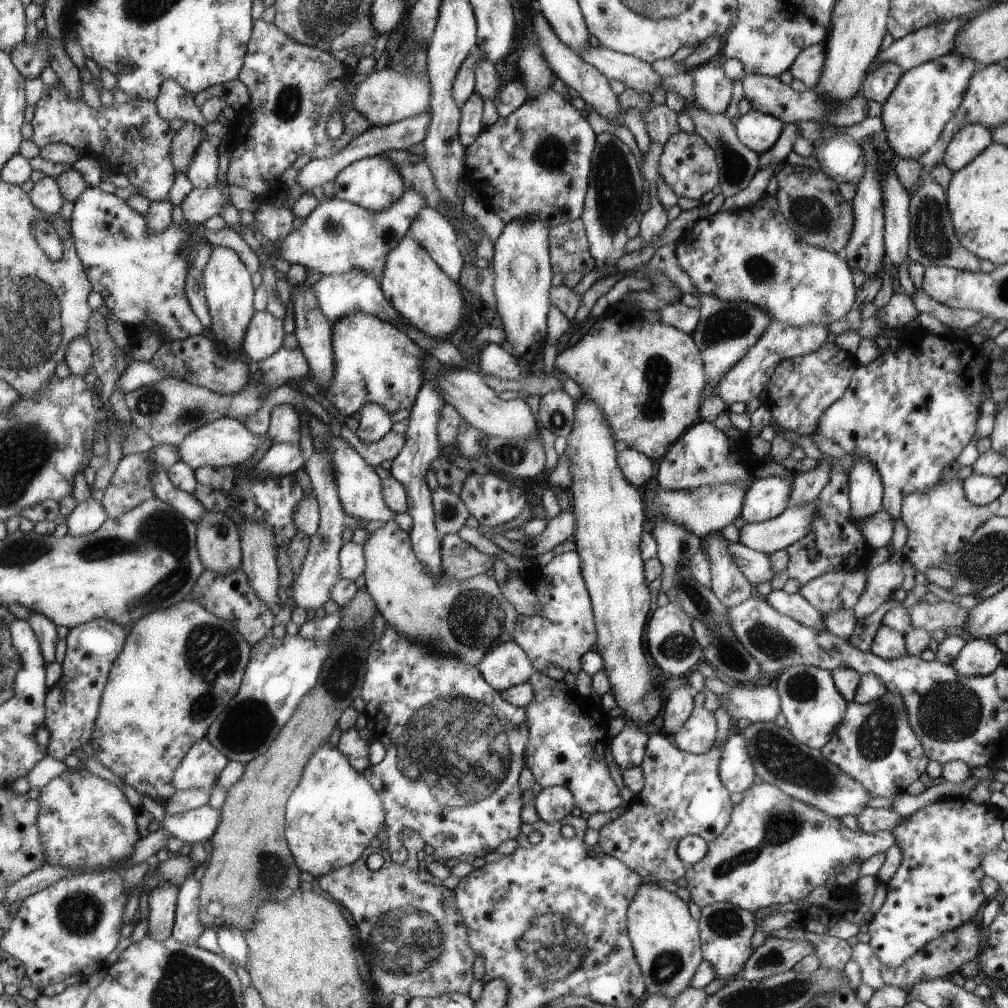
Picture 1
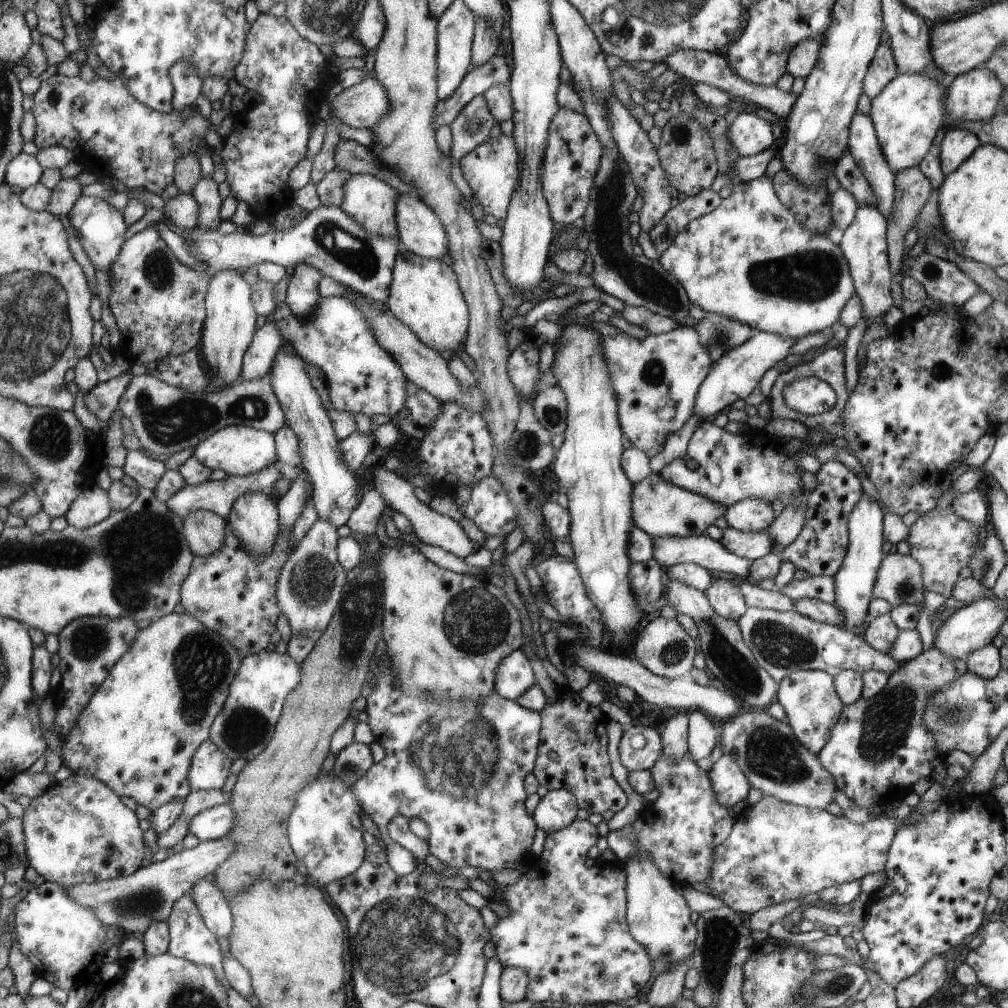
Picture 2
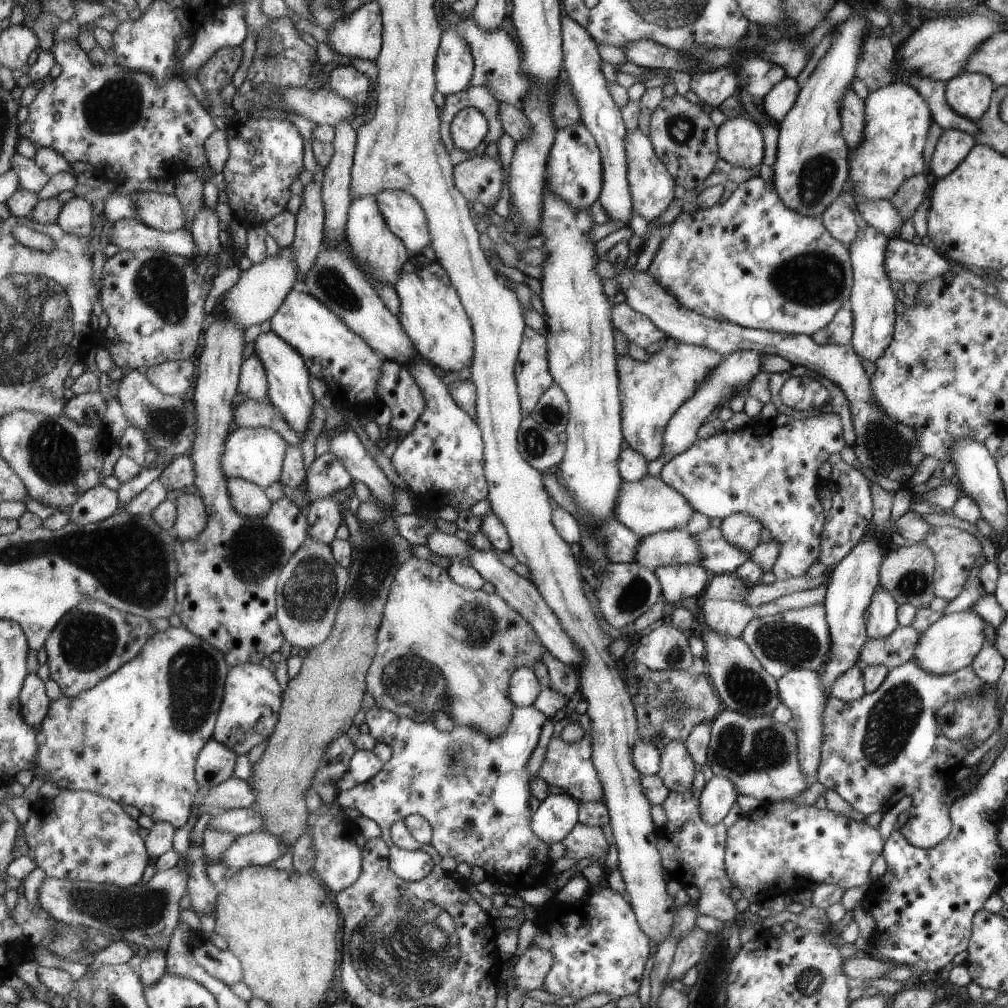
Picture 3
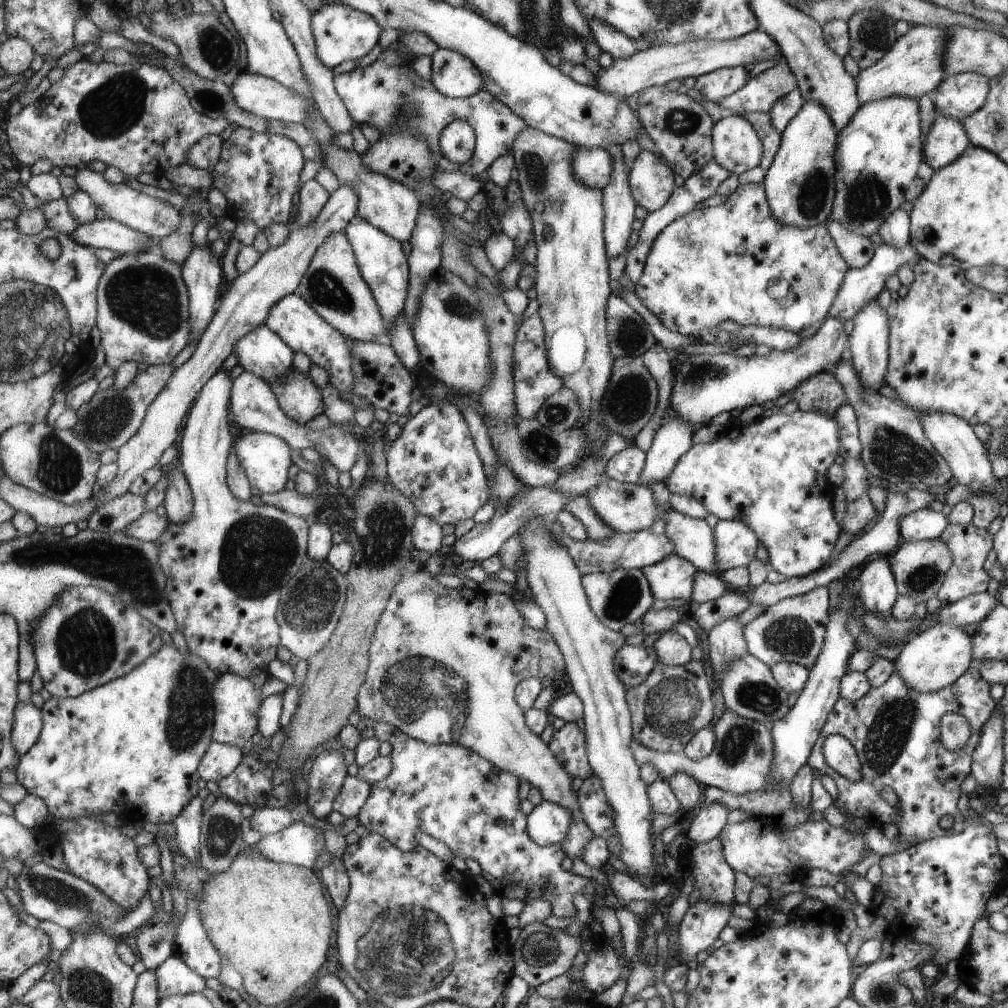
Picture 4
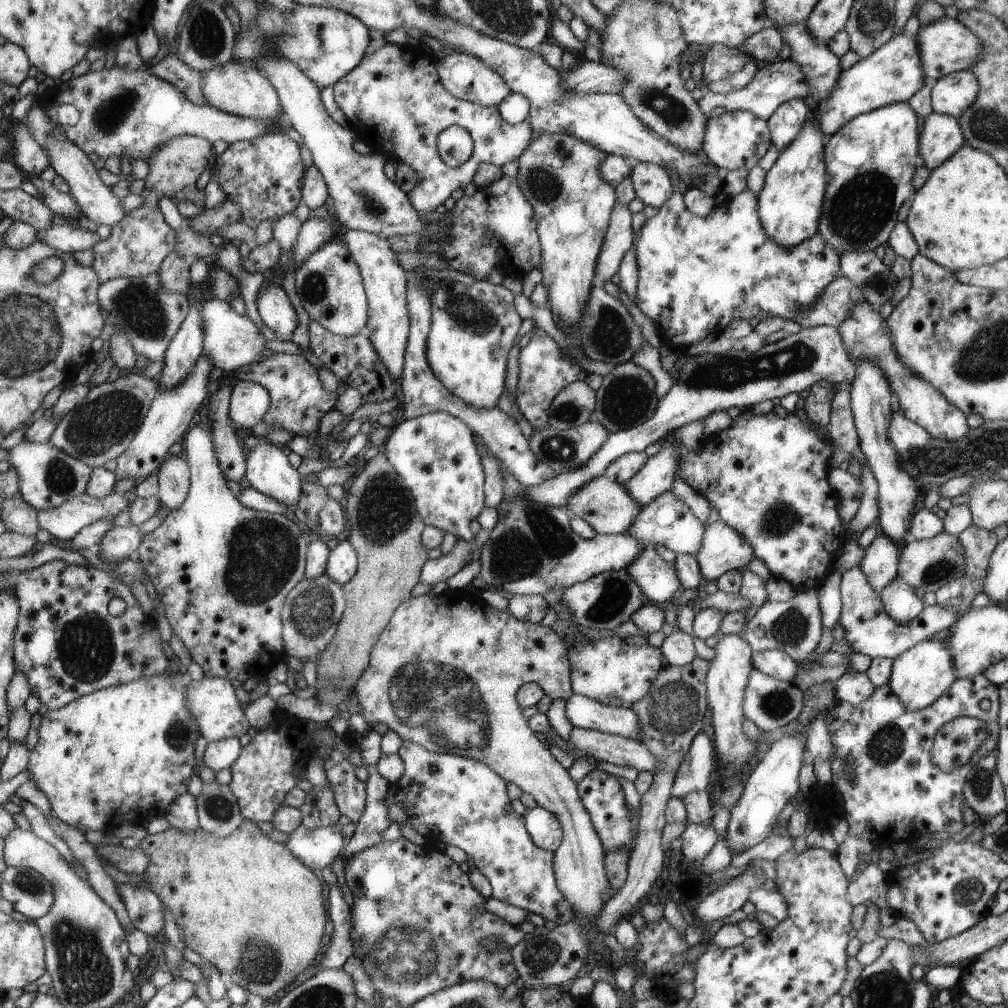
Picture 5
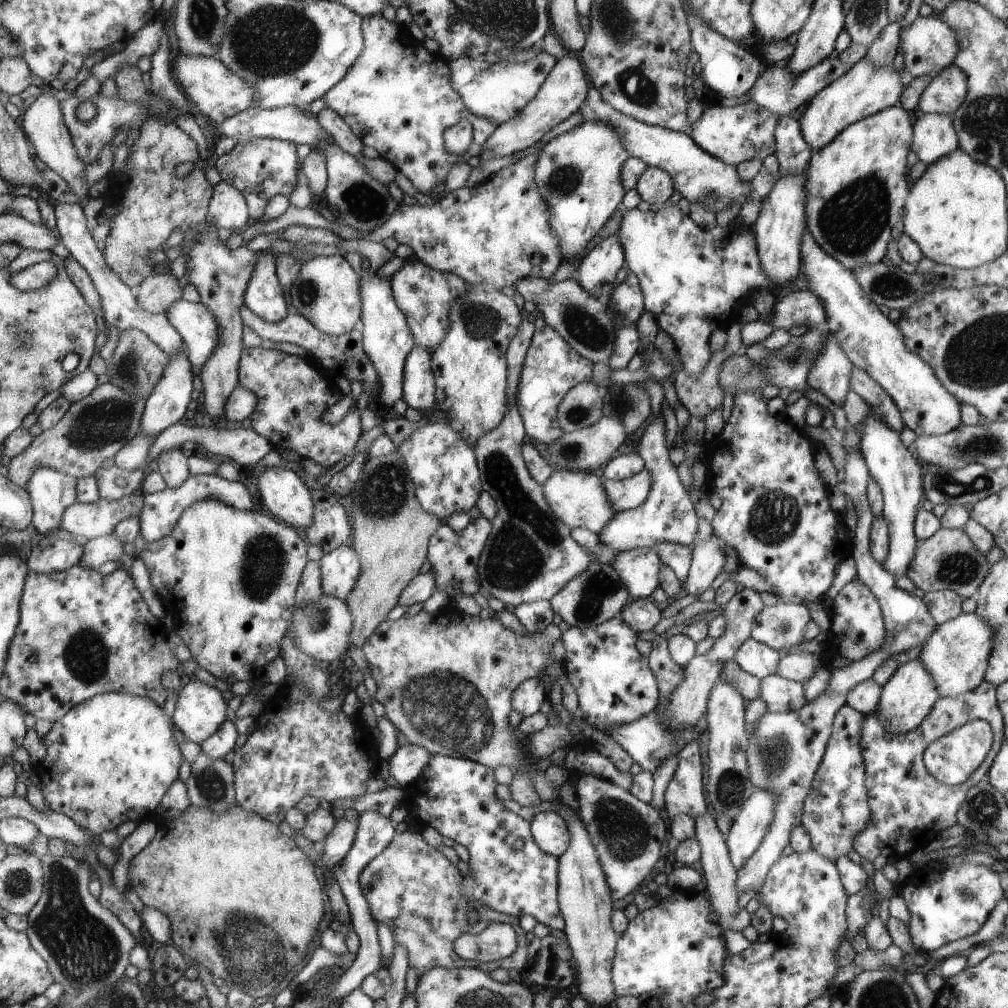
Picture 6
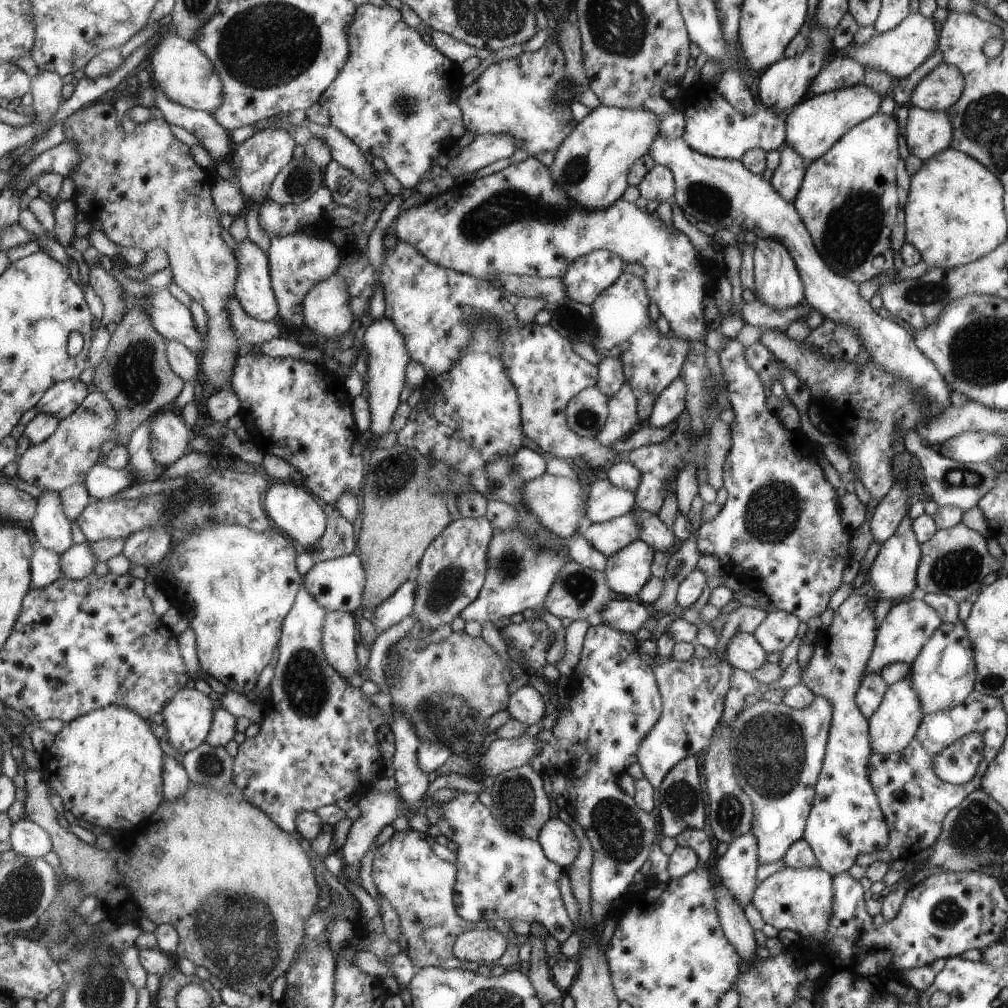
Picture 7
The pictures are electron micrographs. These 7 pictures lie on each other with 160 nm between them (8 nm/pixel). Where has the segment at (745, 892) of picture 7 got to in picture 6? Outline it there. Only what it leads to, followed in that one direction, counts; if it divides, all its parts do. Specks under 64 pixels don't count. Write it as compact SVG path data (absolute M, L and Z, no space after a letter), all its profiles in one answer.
M754 787L751 796L740 808L740 814L732 820L725 835L725 844L736 869L743 867L757 850L772 822L775 804L776 798L770 791Z

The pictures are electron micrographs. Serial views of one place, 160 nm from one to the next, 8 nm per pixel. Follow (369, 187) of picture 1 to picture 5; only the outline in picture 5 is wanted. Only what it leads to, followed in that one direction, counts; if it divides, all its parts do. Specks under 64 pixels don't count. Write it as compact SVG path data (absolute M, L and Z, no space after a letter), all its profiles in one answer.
M346 230L342 236L358 263L369 296L369 324L362 331L375 348L389 376L396 380L404 372L404 352L408 343L407 272L397 264L396 253L379 235L365 230Z

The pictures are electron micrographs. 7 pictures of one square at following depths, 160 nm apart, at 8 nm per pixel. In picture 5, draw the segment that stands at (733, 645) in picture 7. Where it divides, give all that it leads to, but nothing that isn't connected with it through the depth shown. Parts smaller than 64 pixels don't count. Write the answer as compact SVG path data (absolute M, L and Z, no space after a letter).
M765 650L753 653L752 666L781 682L794 681L797 664L781 650Z

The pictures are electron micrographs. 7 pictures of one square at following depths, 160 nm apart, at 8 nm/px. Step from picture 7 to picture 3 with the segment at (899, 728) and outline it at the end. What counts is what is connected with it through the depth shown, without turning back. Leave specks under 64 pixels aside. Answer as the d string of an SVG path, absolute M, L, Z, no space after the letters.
M969 608L941 615L923 634L919 634L912 660L915 660L917 666L921 666L921 670L932 674L949 674L964 668L972 664L977 652L980 652L986 644L983 635L984 627L985 620Z

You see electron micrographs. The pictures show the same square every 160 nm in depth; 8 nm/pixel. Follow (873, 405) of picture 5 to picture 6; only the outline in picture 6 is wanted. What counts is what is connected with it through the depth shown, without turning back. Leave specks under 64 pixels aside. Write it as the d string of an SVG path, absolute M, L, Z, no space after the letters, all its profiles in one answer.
M869 414L859 424L861 424L862 436L859 439L858 448L868 468L868 474L876 480L881 488L883 500L881 515L888 524L888 554L880 565L897 579L906 574L909 564L916 554L918 540L915 540L915 536L913 536L913 516L915 516L915 510L918 510L915 506L923 494L921 470L919 470L917 462L913 460L911 450L905 448L899 441L898 433L887 427L883 421Z

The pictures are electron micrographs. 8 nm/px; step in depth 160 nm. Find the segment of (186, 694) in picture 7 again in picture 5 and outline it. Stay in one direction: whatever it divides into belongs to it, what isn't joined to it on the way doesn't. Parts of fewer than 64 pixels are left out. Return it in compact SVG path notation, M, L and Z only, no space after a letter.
M203 677L199 681L189 681L187 686L187 706L189 712L197 718L201 734L207 741L225 740L231 737L240 738L247 734L251 722L245 713L244 695L240 689L235 689L231 680L222 677Z

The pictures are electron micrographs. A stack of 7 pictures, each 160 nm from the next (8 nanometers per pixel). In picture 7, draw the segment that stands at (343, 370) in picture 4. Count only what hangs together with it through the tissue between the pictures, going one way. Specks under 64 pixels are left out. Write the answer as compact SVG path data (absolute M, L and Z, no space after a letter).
M248 239L234 249L239 260L236 298L249 316L264 322L278 319L280 307L273 287L268 252L263 252Z

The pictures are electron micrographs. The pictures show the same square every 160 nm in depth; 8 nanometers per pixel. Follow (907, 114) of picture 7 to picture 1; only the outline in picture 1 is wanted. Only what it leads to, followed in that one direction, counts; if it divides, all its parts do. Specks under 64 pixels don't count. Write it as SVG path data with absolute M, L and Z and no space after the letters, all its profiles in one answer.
M969 123L961 127L945 147L942 163L954 173L973 160L992 142L992 131L984 125Z

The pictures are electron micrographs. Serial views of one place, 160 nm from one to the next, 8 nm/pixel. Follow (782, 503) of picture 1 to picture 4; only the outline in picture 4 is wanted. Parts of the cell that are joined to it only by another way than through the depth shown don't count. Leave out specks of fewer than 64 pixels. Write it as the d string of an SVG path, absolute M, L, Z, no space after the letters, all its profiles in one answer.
M722 519L712 530L719 562L718 574L729 568L747 566L753 560L759 542L757 534L749 526L737 520Z

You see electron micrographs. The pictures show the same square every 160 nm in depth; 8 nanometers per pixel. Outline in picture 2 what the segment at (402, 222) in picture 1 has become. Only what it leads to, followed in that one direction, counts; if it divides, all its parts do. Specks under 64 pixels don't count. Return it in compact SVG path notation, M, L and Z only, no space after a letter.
M320 204L307 218L290 231L271 229L266 235L256 237L248 229L237 229L224 234L219 231L193 231L186 236L195 258L205 262L209 271L243 270L260 262L269 261L296 268L297 265L313 265L325 276L360 292L371 301L384 303L392 279L394 256L401 245L399 239L372 235L343 207Z

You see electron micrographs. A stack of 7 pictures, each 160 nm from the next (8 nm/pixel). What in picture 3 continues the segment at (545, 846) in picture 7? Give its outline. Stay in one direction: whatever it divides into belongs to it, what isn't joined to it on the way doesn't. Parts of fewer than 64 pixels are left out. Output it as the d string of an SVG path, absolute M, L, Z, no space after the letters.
M565 793L545 796L533 812L533 834L546 844L564 840L578 822L579 805L579 802Z

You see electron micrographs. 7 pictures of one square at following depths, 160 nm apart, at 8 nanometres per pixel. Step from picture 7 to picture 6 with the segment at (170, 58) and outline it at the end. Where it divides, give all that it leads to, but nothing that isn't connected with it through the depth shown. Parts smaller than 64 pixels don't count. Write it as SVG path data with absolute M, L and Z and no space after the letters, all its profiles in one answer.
M180 51L175 59L174 76L180 81L189 99L213 124L223 123L224 120L253 108L256 88L234 73L220 58L188 55Z

